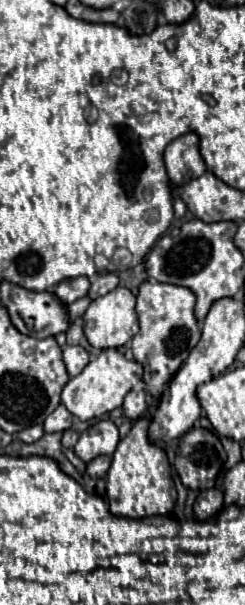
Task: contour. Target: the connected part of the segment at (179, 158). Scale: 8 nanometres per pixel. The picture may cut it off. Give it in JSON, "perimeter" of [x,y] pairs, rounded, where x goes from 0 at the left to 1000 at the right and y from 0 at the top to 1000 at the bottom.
{"perimeter":[[[767,218],[694,235],[669,248],[669,271],[694,298],[710,304],[759,304],[841,284],[841,271],[816,258],[808,225]]]}

